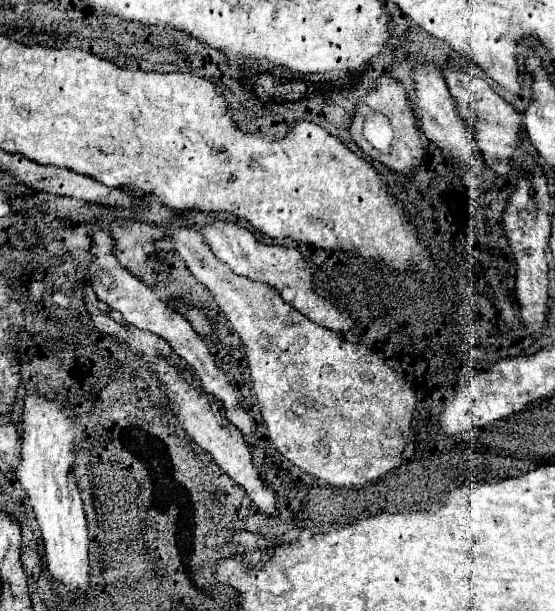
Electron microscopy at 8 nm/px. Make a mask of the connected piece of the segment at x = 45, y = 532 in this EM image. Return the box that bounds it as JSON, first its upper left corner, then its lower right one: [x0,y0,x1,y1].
[16,397,90,595]

